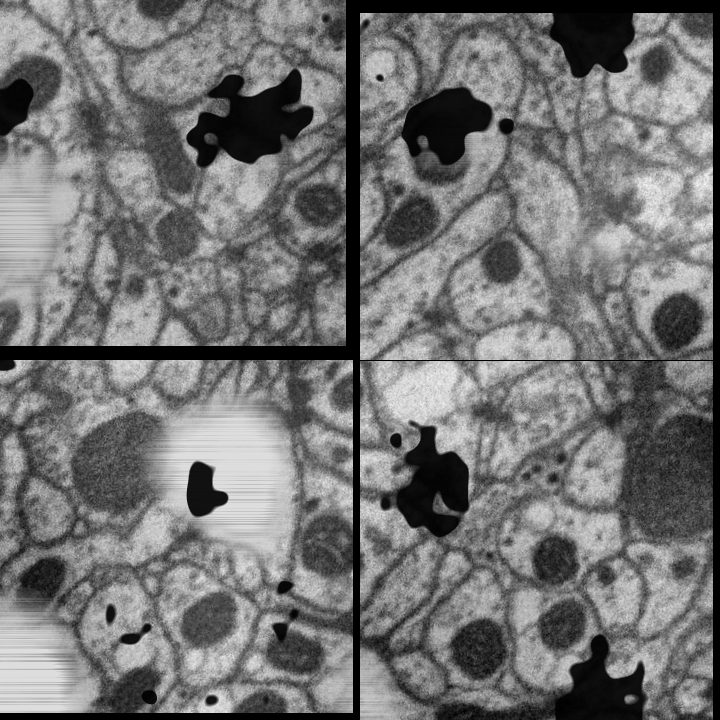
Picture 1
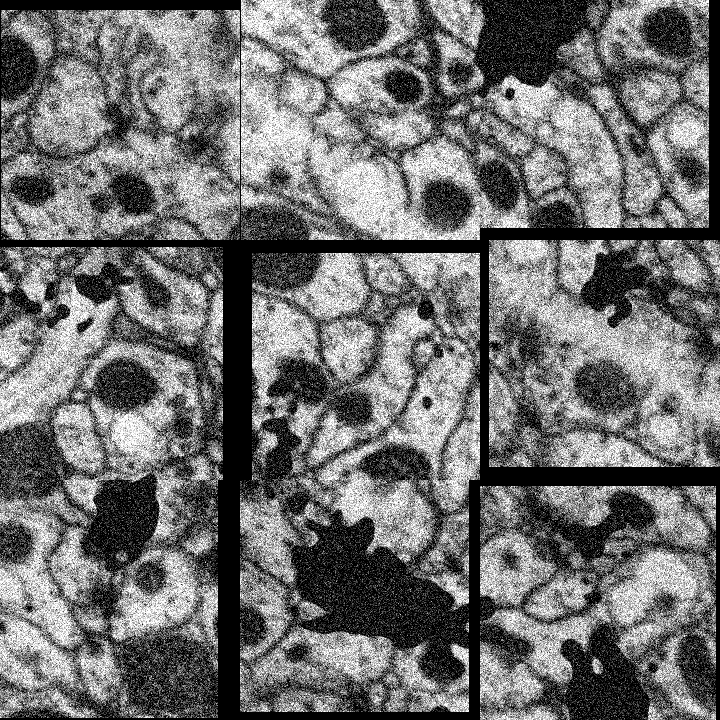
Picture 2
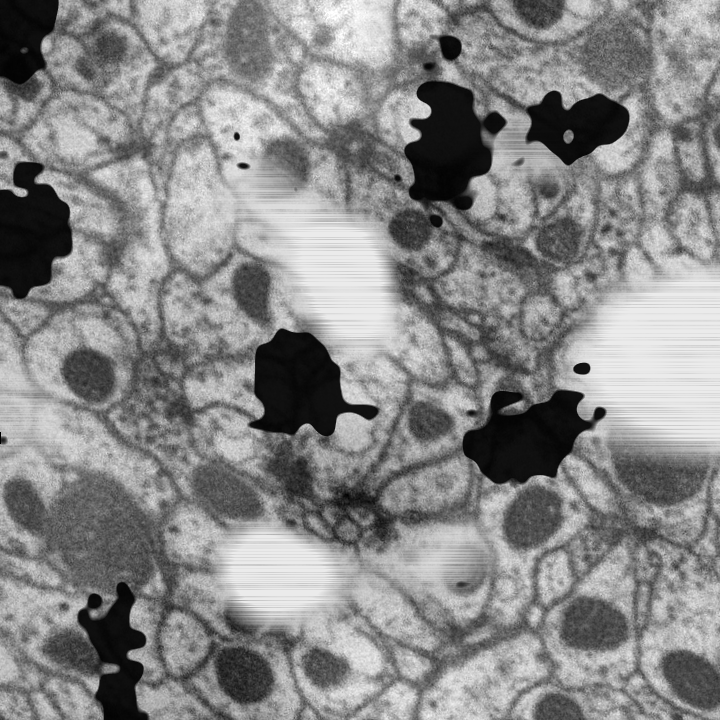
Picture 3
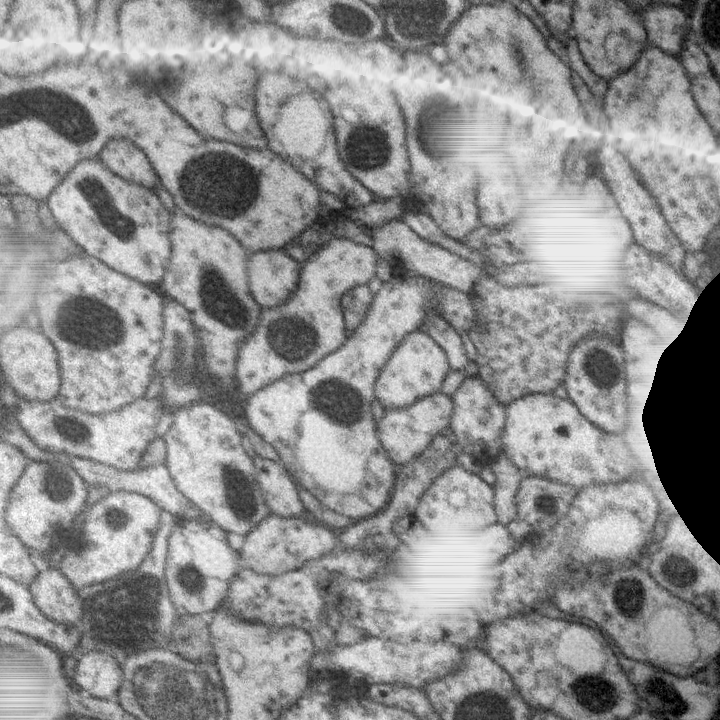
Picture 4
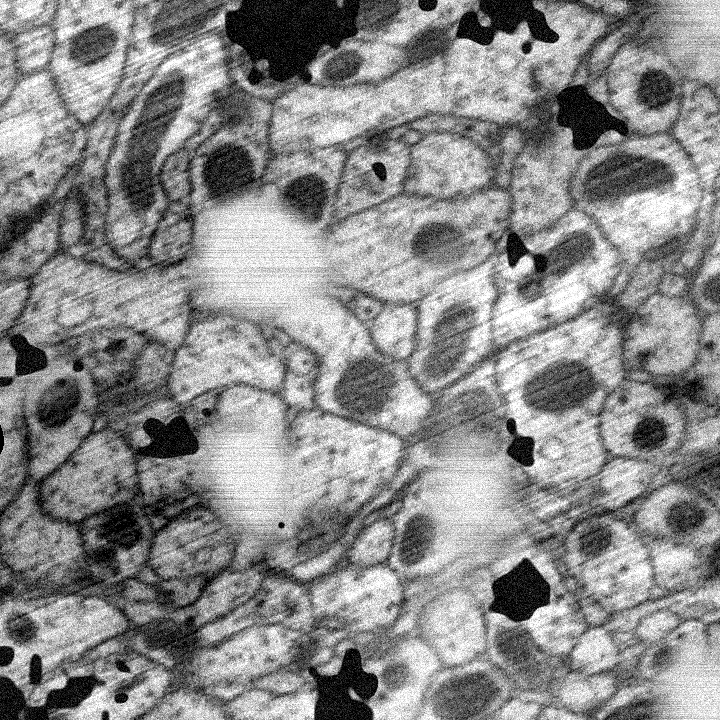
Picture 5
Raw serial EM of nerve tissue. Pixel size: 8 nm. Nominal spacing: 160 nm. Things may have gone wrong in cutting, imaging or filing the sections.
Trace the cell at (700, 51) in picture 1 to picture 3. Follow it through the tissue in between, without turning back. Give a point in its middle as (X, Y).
(30, 86)

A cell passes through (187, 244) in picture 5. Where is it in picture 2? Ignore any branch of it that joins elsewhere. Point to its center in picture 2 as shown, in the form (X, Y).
(583, 256)

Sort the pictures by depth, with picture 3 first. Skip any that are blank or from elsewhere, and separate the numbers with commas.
3, 1, 2, 4, 5

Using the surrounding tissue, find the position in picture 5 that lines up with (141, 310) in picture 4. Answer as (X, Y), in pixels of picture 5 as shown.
(516, 372)

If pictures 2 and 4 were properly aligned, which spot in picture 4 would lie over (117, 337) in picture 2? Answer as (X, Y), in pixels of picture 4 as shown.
(83, 273)

